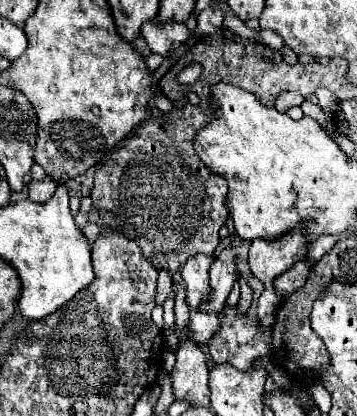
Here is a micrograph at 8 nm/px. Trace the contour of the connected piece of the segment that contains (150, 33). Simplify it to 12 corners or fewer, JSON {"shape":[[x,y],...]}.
{"shape":[[145,23],[141,35],[167,57],[189,39],[185,23]]}

